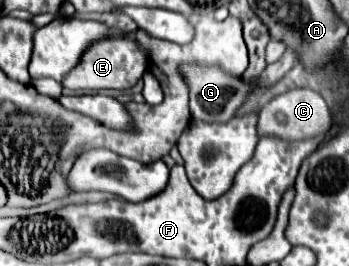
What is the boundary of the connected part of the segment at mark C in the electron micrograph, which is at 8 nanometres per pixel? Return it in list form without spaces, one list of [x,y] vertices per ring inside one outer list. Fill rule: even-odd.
[[[294,88],[288,90],[276,98],[272,98],[262,110],[260,110],[260,136],[266,134],[276,134],[284,140],[298,140],[298,138],[308,138],[308,136],[316,136],[322,130],[326,130],[326,126],[330,126],[330,114],[328,114],[328,104],[324,102],[324,98],[308,88]]]

